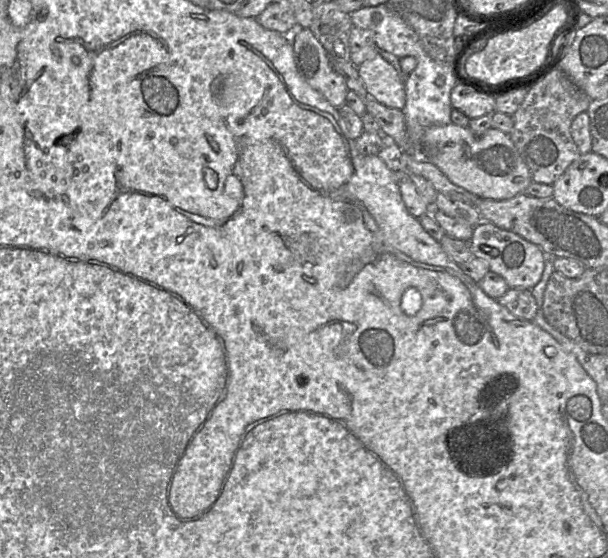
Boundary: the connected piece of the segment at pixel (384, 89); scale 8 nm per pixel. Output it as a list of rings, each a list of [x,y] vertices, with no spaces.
[[[375,52],[357,67],[367,92],[379,103],[402,109],[406,103],[404,78],[380,54]]]

